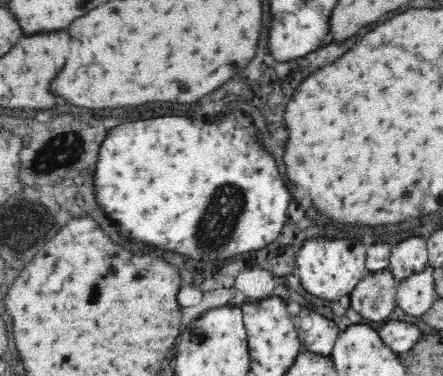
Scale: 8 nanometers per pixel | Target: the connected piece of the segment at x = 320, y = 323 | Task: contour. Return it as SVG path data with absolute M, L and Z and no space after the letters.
M302 308L293 316L294 326L303 348L316 354L330 356L336 342L339 328L336 322L328 320L308 308Z

